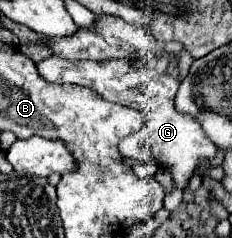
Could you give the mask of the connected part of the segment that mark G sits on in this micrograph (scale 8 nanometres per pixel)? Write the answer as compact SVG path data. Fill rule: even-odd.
M48 57L36 63L36 71L48 81L58 85L80 85L96 91L106 101L126 105L138 109L146 115L146 121L140 131L128 135L118 143L118 151L124 157L132 157L144 161L142 151L146 149L156 161L162 161L166 169L172 173L174 185L184 189L194 175L198 161L216 157L216 147L204 135L198 121L190 119L190 115L182 115L174 109L174 97L180 87L176 63L168 57L158 57L154 61L154 69L144 69L144 65L132 65L128 59L112 59L112 61L68 61L62 57Z

